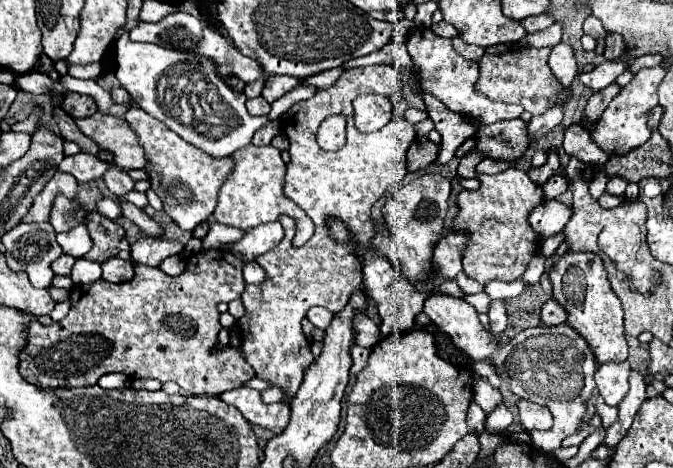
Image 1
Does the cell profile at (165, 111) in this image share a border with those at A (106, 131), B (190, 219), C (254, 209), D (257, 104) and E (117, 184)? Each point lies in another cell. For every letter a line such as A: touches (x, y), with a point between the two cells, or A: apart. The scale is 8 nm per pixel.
A: apart
B: touches (177, 133)
C: touches (239, 149)
D: touches (251, 113)
E: apart

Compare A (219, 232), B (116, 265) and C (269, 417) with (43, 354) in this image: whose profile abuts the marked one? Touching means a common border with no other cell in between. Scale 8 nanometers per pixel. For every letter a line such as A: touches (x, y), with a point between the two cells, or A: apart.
A: touches (211, 249)
B: touches (123, 281)
C: touches (231, 389)

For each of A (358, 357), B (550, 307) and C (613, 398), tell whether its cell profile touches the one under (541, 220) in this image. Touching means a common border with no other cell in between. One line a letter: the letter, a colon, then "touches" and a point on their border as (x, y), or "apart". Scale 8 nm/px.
A: apart
B: apart
C: apart

